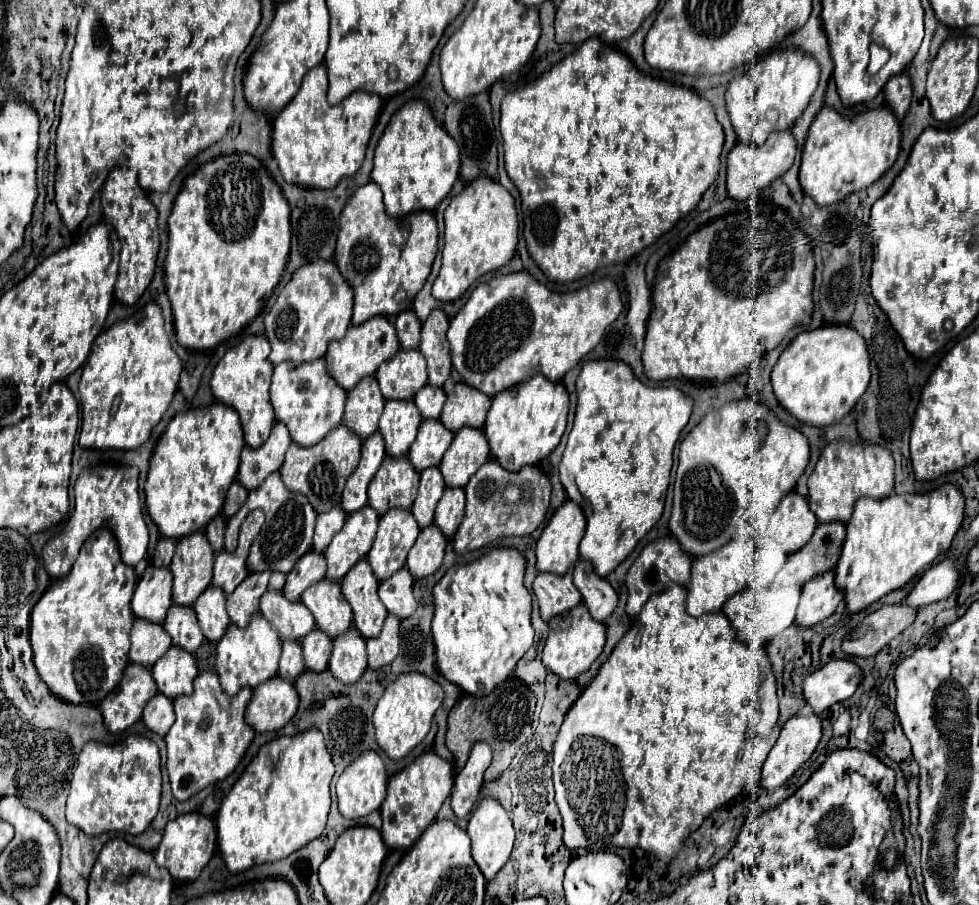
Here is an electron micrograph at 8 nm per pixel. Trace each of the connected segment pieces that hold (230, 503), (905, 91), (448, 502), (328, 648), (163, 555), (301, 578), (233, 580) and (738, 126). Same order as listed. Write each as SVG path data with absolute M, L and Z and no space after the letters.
M234 481L234 483L230 485L230 489L228 489L228 493L226 493L226 501L224 501L222 515L226 515L226 517L230 519L234 513L238 513L238 509L244 505L246 497L248 497L246 487L242 487L238 481Z
M900 73L896 77L892 77L886 85L884 85L884 97L890 109L894 109L894 115L898 117L898 121L904 119L910 101L912 101L912 83L908 79L906 73Z
M446 487L442 499L436 505L436 515L434 515L434 525L442 529L442 533L450 539L458 525L462 523L462 513L464 513L464 489L452 489Z
M314 629L310 635L306 635L302 641L302 655L304 655L304 665L310 671L326 671L328 659L332 653L332 639L324 633Z
M162 537L158 541L158 545L156 545L156 551L154 551L154 557L152 557L152 565L154 567L170 567L174 549L176 549L176 541Z
M310 551L288 573L288 579L286 579L286 585L284 585L282 593L284 593L284 597L288 601L300 601L300 595L310 585L322 581L324 575L326 575L326 559L324 559L324 555L316 553L316 551Z
M224 553L222 557L216 557L214 563L214 579L212 585L220 587L224 593L232 593L248 575L246 569L246 555L240 553Z
M798 49L776 51L756 61L750 71L736 75L726 89L726 107L738 141L746 145L760 145L770 133L790 129L810 103L818 77L820 69L814 57Z

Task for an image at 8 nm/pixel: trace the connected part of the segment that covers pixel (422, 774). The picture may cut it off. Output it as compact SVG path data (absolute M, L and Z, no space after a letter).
M434 751L422 753L414 763L392 775L388 781L388 793L380 807L382 815L382 839L390 849L410 849L422 831L436 819L438 809L452 791L454 773L452 765L438 757Z

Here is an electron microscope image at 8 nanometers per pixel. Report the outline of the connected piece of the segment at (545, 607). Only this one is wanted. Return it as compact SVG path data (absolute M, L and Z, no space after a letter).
M568 571L566 575L538 573L532 589L538 599L540 617L544 621L550 621L552 617L558 617L582 603L580 593L572 583L572 571Z

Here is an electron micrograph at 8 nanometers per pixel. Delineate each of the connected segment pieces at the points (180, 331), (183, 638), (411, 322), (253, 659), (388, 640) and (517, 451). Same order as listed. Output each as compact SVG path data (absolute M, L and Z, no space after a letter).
M224 155L224 157L218 157L214 161L208 161L204 163L198 173L194 177L190 177L186 181L186 185L182 185L176 201L174 201L174 209L170 213L170 219L168 219L168 257L166 257L166 263L164 263L164 275L166 275L166 293L168 293L168 299L172 303L172 313L174 313L174 329L176 329L176 339L182 347L186 349L214 349L216 345L220 345L224 339L236 335L238 331L242 331L258 313L260 309L266 305L266 301L270 299L274 287L278 285L282 273L284 273L284 267L286 267L286 261L288 261L288 253L290 253L290 237L292 237L292 231L290 231L290 205L288 201L284 199L280 187L276 185L276 181L268 175L268 171L264 169L264 165L252 157L252 155Z
M172 605L164 621L164 629L170 635L172 643L176 647L186 649L188 653L194 653L200 647L200 643L204 641L204 635L198 627L198 619L192 607Z
M404 311L396 319L396 333L402 349L416 349L420 345L420 327L422 323L414 315L414 311Z
M254 615L246 629L230 625L216 647L216 673L220 677L222 691L228 695L236 695L242 687L256 687L262 681L268 681L278 671L280 653L282 645L278 633L260 615Z
M388 615L382 627L382 633L374 639L366 639L366 655L368 655L368 667L380 669L384 665L390 665L400 649L398 639L398 617Z
M534 375L530 381L498 393L492 397L492 407L486 417L484 435L490 445L492 457L510 471L518 471L524 465L536 465L546 459L566 429L568 417L568 391L562 383L552 383L542 375Z

